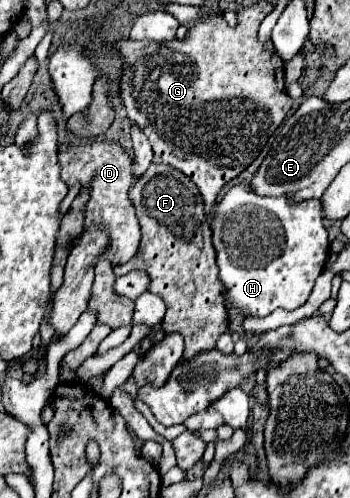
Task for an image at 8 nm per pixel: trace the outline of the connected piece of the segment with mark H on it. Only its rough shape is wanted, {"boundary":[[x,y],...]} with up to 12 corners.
{"boundary":[[240,183],[212,227],[226,297],[266,317],[308,301],[330,245],[318,199]]}

